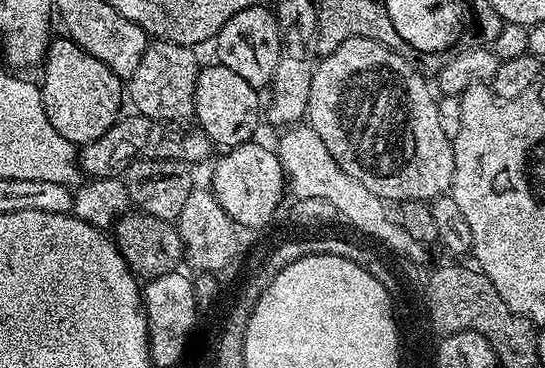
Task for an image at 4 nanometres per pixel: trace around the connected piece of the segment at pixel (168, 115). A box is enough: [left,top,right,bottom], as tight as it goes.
[128,40,200,123]

